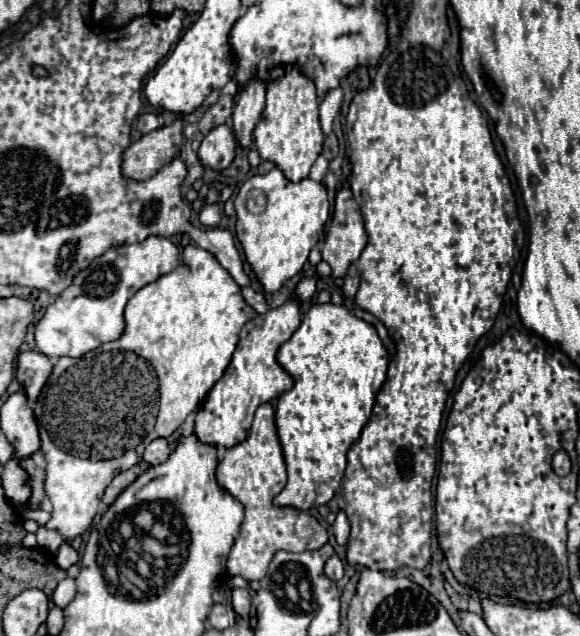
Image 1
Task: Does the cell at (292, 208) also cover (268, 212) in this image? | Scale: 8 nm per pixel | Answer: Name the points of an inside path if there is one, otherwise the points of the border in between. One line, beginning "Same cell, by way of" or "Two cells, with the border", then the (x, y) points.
Same cell, by way of (280, 212)

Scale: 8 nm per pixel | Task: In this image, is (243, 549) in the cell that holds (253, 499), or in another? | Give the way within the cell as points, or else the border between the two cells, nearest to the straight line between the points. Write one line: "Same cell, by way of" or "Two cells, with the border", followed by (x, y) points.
Same cell, by way of (250, 520)

